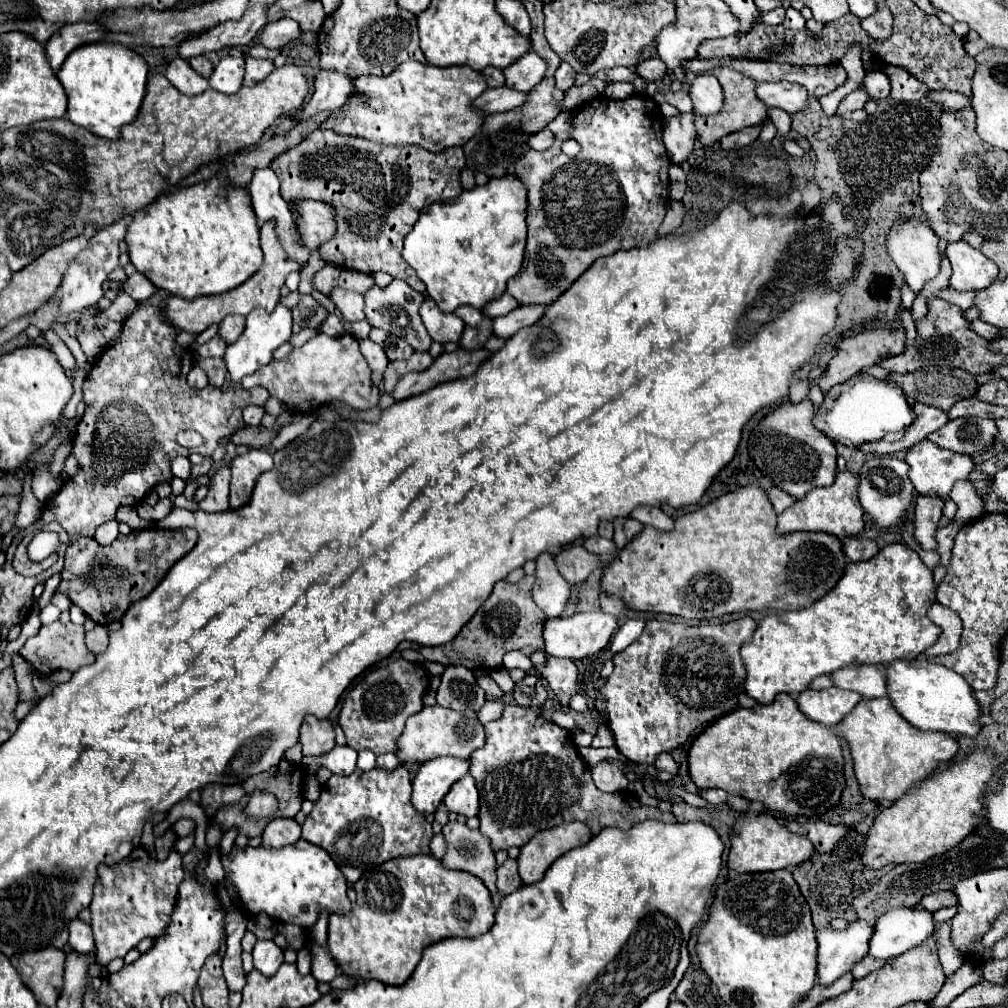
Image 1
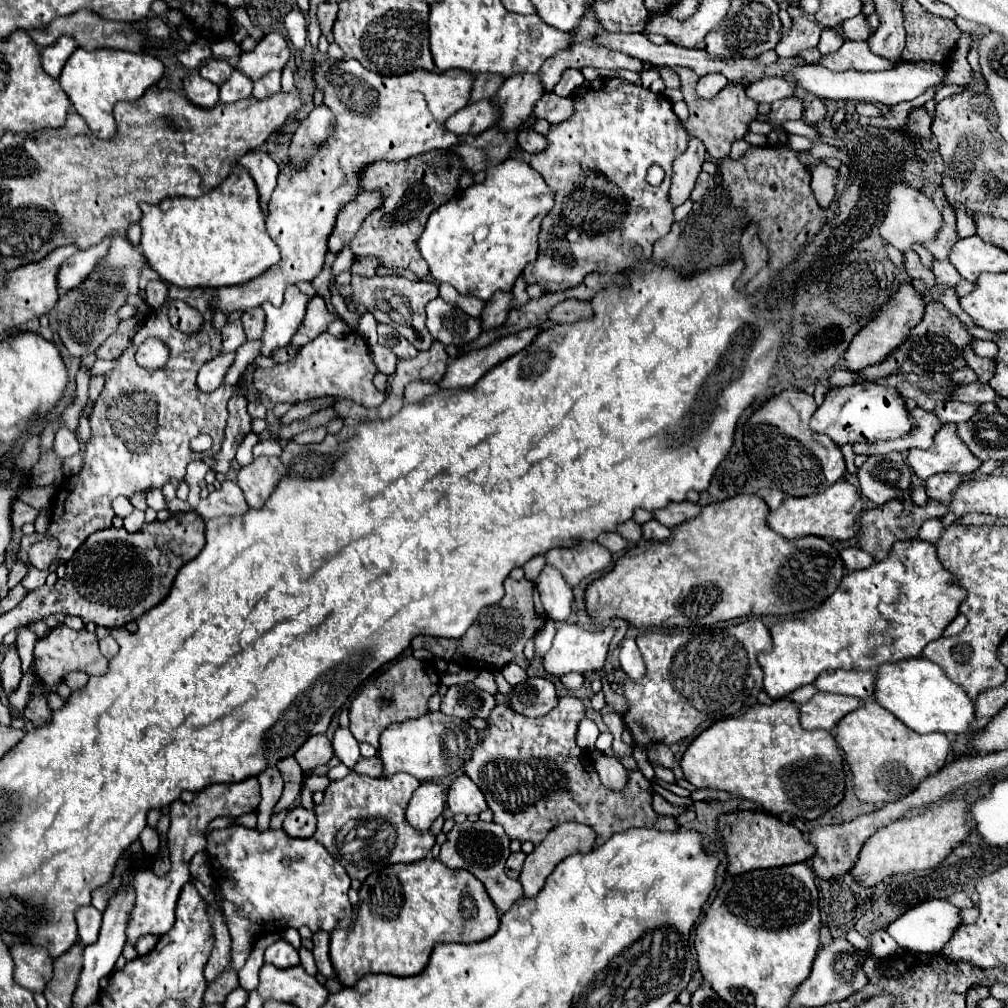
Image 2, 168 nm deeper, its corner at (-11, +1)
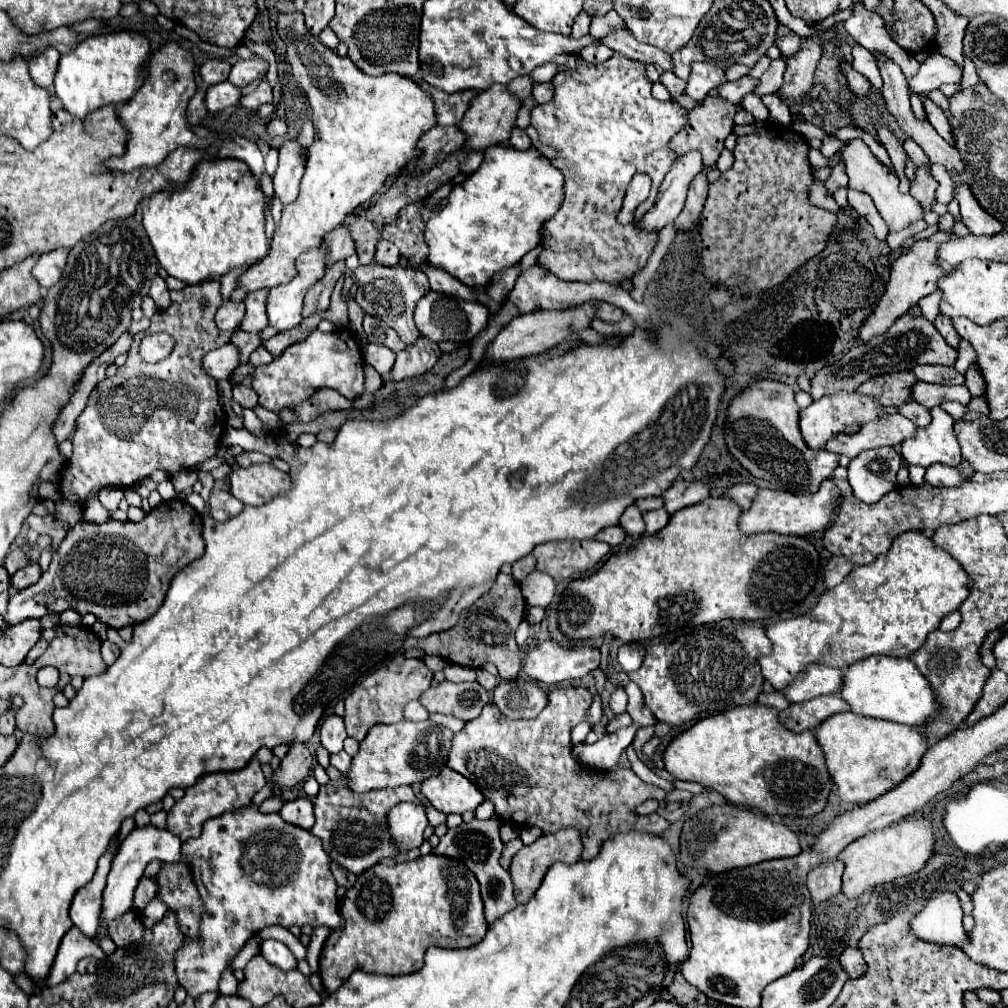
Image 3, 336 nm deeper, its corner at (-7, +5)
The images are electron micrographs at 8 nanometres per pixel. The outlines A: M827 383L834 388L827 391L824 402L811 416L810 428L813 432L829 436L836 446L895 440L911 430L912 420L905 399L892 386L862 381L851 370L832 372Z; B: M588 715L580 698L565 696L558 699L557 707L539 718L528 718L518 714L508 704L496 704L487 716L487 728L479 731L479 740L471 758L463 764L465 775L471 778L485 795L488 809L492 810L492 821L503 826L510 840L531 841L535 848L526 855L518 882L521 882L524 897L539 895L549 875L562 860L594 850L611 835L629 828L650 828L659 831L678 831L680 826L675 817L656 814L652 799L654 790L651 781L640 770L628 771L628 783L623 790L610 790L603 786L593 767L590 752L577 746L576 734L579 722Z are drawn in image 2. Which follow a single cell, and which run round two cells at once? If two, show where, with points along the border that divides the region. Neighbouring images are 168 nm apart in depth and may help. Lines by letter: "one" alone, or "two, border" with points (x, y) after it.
A: two, border (862, 381), (848, 385), (834, 388)
B: two, border (535, 845), (555, 825), (568, 821), (586, 823), (594, 832), (596, 845)

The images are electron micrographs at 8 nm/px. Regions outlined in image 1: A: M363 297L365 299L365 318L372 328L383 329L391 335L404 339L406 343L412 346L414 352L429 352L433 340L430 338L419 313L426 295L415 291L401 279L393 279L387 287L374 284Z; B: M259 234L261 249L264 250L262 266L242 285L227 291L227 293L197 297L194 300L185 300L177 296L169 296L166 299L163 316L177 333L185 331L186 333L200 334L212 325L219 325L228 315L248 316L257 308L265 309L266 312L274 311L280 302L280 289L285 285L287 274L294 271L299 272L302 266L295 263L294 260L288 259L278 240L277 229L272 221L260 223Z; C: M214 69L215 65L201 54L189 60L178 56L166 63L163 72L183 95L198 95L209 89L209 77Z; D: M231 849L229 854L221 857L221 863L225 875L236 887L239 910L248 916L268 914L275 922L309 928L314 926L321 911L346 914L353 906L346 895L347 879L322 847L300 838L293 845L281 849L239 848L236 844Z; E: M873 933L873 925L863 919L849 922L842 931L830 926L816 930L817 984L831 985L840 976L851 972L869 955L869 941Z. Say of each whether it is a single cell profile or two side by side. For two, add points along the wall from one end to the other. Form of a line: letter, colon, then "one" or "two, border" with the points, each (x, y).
A: one
B: one
C: two, border (189, 60), (189, 65), (194, 70), (208, 78)
D: one
E: one

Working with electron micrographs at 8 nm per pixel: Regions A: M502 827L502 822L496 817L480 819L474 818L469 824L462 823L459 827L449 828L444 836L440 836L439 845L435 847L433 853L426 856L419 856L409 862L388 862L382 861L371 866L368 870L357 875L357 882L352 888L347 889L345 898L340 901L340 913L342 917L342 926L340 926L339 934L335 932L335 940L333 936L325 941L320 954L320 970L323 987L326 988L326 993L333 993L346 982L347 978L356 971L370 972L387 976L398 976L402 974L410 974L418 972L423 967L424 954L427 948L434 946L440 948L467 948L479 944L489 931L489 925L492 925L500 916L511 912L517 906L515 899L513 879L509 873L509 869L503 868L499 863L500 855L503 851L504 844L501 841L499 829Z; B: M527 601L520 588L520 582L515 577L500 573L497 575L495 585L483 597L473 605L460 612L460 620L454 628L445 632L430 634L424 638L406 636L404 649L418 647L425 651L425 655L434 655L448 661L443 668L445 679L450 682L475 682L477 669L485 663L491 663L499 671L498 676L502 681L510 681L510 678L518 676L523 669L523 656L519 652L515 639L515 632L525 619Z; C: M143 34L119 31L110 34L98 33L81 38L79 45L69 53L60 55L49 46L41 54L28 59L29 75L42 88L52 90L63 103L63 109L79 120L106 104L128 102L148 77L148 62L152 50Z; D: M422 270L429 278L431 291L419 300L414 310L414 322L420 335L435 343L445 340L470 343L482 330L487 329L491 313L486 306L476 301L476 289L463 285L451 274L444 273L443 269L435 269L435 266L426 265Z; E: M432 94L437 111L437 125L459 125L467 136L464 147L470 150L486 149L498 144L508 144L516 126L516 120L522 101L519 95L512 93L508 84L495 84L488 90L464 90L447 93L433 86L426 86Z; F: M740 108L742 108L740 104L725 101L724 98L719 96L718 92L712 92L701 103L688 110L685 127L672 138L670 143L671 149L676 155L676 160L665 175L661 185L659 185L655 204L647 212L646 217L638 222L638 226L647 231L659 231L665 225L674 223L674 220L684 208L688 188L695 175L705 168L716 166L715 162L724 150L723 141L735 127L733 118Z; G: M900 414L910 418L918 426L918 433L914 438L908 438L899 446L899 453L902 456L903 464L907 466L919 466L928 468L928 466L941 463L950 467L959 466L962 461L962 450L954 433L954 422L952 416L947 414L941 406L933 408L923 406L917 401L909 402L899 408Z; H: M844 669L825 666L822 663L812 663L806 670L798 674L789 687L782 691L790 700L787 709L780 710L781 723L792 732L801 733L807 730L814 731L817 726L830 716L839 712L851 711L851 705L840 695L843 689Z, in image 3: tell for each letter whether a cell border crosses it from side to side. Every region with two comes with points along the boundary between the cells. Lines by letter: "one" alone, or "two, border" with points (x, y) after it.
A: two, border (433, 852), (458, 859), (472, 873), (478, 881), (483, 913), (490, 924)
B: two, border (448, 663), (451, 662), (476, 669)
C: two, border (60, 55), (51, 85), (52, 90)
D: two, border (431, 291), (438, 291), (458, 296), (465, 300), (475, 301)
E: two, border (478, 91), (470, 101), (458, 124)
F: two, border (676, 157), (690, 149), (696, 149), (700, 153), (701, 161), (705, 167)
G: two, border (930, 408), (930, 422), (923, 427), (918, 427)
H: two, border (839, 694), (817, 695), (810, 699), (791, 703)

